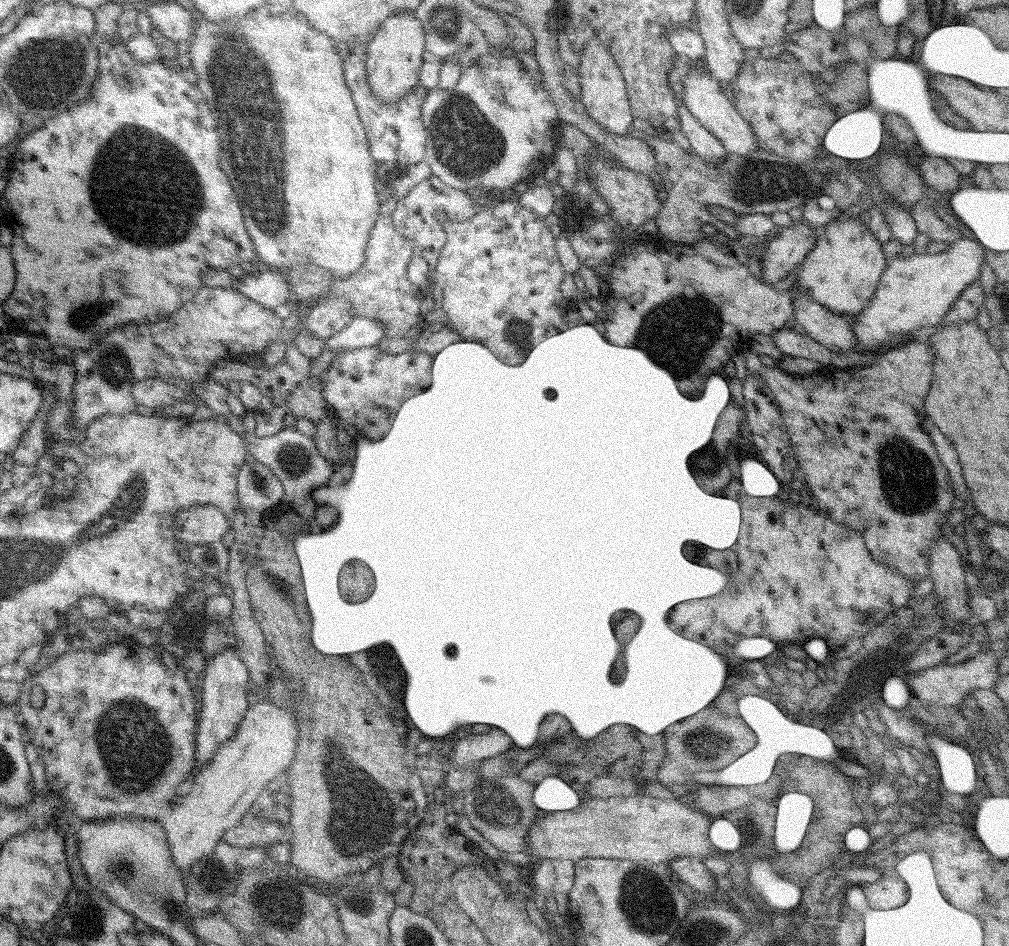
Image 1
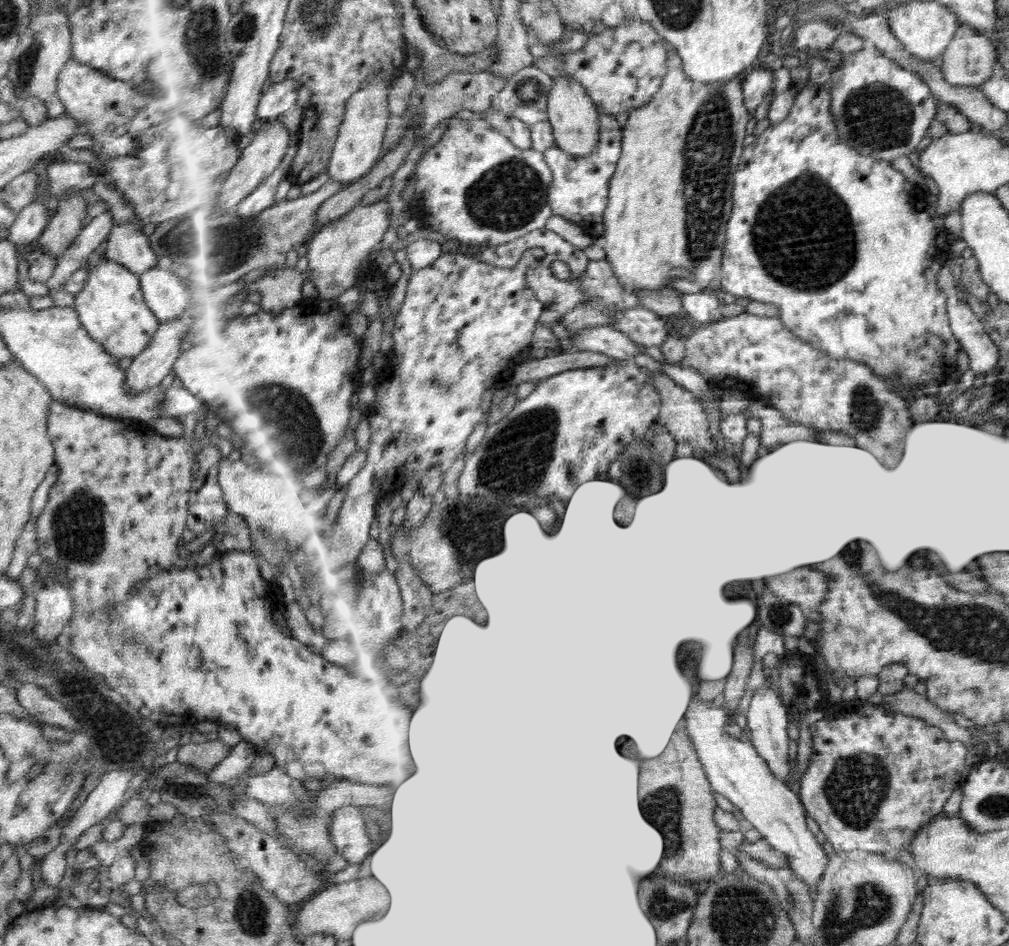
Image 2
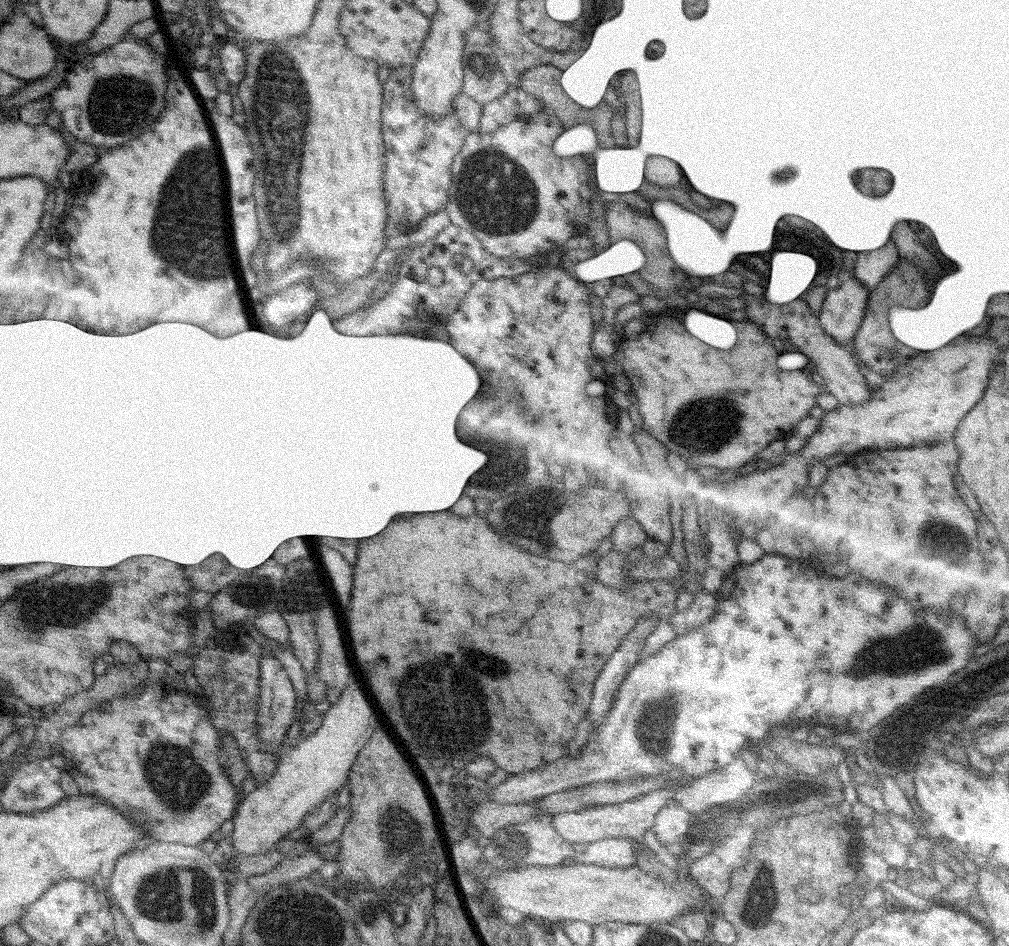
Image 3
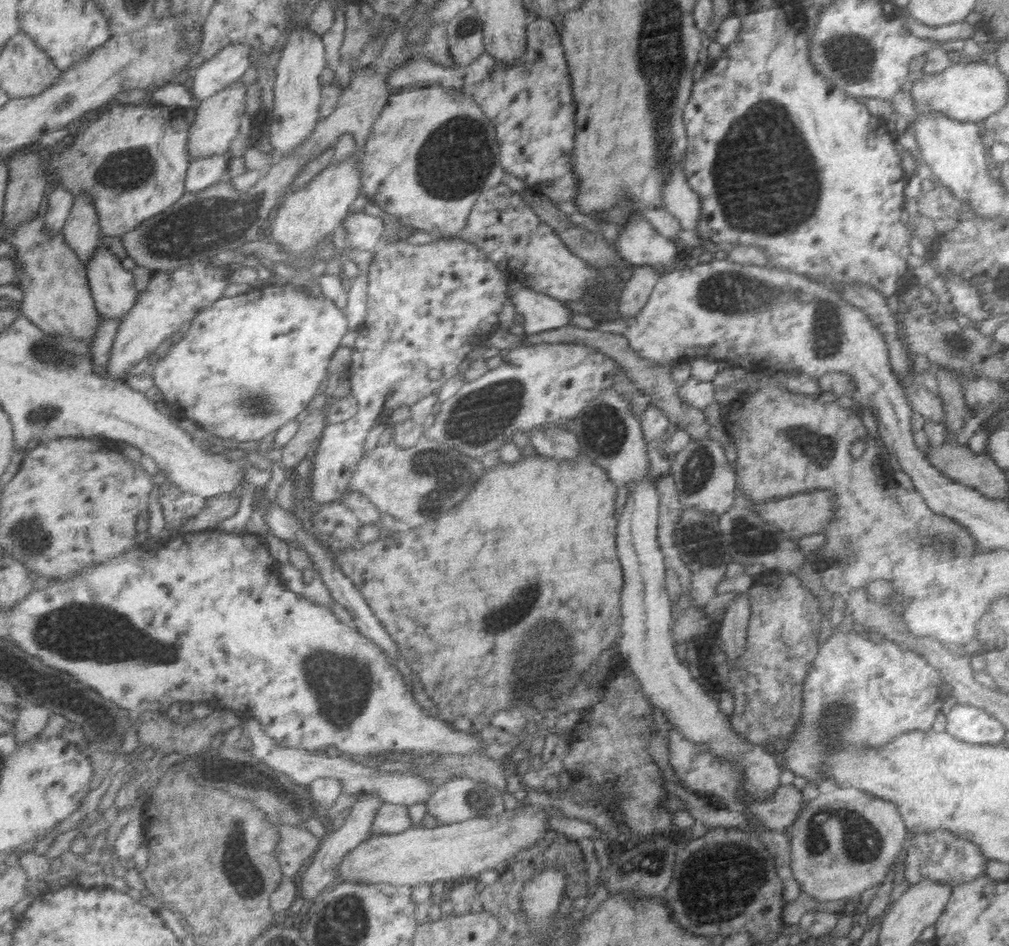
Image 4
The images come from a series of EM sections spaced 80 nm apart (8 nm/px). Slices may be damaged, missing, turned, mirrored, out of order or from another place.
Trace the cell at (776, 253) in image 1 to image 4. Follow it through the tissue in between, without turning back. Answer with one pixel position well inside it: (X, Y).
(112, 290)

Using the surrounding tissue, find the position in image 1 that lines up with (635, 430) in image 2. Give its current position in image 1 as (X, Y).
(349, 414)

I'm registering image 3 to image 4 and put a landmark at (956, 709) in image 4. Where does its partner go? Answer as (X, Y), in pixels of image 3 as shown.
(52, 770)

